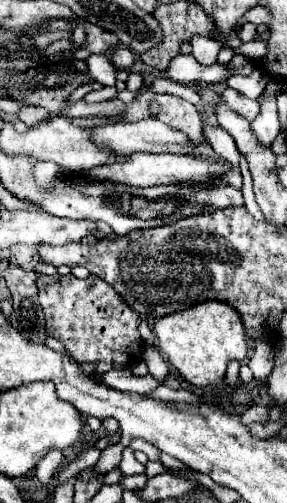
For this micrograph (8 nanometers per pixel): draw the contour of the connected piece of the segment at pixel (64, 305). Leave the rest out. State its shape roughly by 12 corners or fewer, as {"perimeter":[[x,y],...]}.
{"perimeter":[[38,276],[46,326],[98,370],[142,358],[140,316],[96,276]]}

